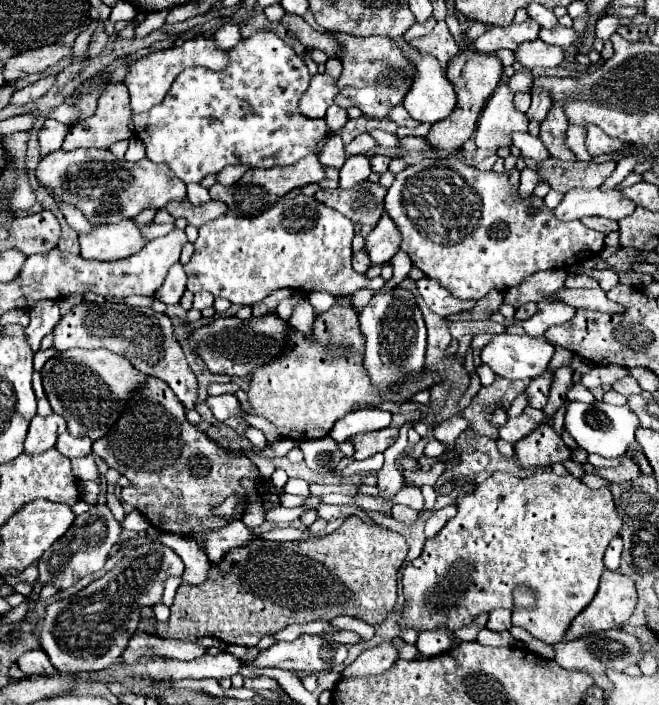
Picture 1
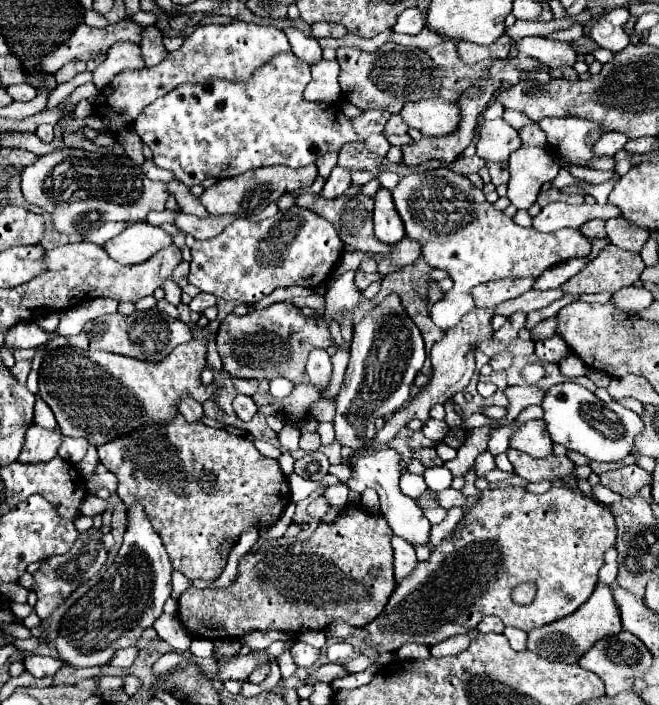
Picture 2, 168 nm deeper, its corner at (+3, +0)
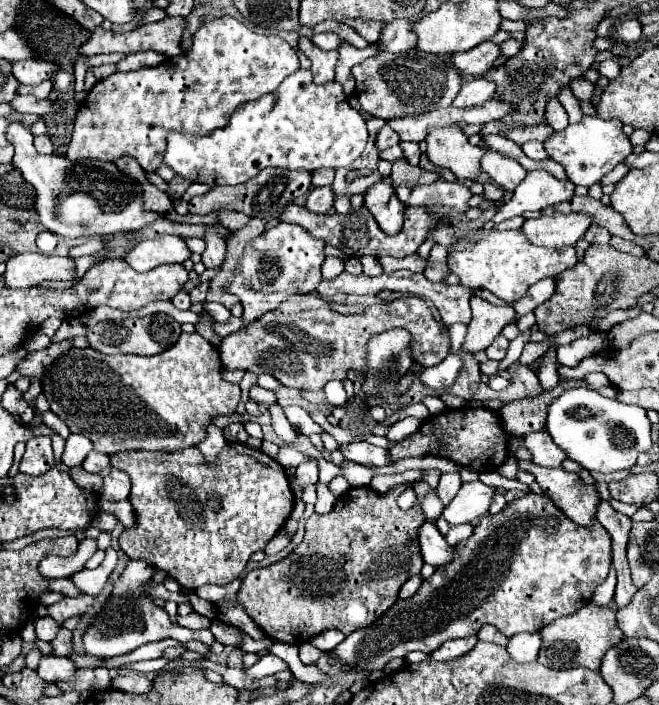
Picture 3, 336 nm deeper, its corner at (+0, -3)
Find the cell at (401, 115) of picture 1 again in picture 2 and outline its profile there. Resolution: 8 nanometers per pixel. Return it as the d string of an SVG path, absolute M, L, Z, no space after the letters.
M393 114L387 124L385 124L385 130L383 134L405 134L407 132L407 124L401 120L399 114Z

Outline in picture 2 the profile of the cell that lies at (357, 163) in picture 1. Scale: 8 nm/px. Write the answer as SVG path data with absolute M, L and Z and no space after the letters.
M337 166L337 168L333 168L333 172L327 178L327 182L325 182L325 186L323 186L319 196L323 196L323 198L337 198L349 188L349 184L351 184L351 172Z

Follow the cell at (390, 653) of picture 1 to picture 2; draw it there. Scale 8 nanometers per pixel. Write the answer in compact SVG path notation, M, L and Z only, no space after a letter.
M323 664L323 666L319 666L317 670L313 670L313 672L307 676L305 684L331 682L331 680L341 678L341 676L345 676L345 672L343 672L343 666L341 666L341 664Z

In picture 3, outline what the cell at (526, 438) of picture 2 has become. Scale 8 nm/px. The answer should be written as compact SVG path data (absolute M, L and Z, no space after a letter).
M546 429L524 435L524 445L530 451L532 461L542 467L560 467L562 461L566 459L564 451L560 451L560 447L552 443L552 437L548 435Z

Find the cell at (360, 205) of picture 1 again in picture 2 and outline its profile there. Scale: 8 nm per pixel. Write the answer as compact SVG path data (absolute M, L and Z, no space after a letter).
M301 194L295 198L295 204L329 220L329 224L333 224L337 228L337 234L341 236L341 242L345 246L351 246L355 250L365 250L365 252L379 252L379 254L393 252L393 246L379 244L379 240L373 234L373 198L369 198L369 196L357 194L353 198L341 196L341 198L333 198L333 200L323 200L319 194Z

